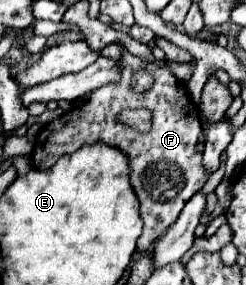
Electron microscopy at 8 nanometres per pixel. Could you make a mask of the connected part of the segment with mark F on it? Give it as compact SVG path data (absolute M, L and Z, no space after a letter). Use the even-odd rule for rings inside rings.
M126 50L120 58L126 62L126 74L122 74L122 80L102 86L102 90L96 90L82 108L72 108L46 124L36 138L32 164L38 170L52 168L66 152L76 152L80 146L94 144L98 140L124 150L130 156L130 182L140 200L140 214L144 220L144 230L138 238L138 250L146 252L152 248L154 240L158 240L176 222L184 204L206 184L210 172L204 168L202 152L198 150L202 134L200 112L188 96L184 82L180 82L166 66L136 58ZM138 70L148 70L154 76L154 86L148 92L136 92L132 88L132 76ZM126 108L152 110L152 128L148 132L140 132L118 122L118 114Z

